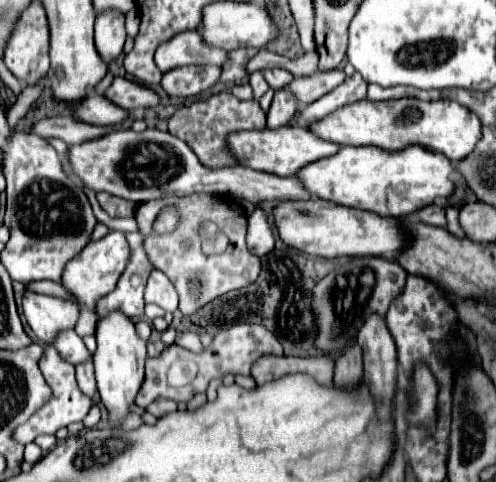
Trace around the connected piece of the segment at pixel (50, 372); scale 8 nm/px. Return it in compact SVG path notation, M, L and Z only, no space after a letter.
M68 363L68 367L40 367L40 371L42 371L46 383L52 387L52 399L50 399L40 411L36 411L24 425L20 425L20 427L14 429L12 439L18 441L18 443L22 443L22 445L32 443L32 441L34 441L38 435L42 435L42 433L56 433L58 429L68 427L68 425L74 423L74 421L82 421L82 419L88 415L90 407L94 405L94 401L88 399L88 397L78 389L76 377L74 377L74 365Z

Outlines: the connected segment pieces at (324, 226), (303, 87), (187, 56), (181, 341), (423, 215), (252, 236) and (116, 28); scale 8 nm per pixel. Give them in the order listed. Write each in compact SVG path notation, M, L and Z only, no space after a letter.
M296 199L280 201L274 209L274 225L280 239L298 251L318 257L386 257L394 259L400 249L404 249L406 235L392 217L378 217L376 213L366 213L360 209L342 207L322 199Z
M334 69L334 71L326 71L326 73L318 71L312 77L296 77L290 85L286 85L286 89L298 97L300 105L308 105L308 103L320 99L322 95L326 95L328 91L336 89L344 79L346 79L346 75L342 69Z
M184 31L174 35L168 43L156 49L156 65L162 73L184 65L218 65L228 61L228 53L204 47L198 31Z
M184 332L180 337L176 337L175 343L188 350L189 346L193 346L194 350L196 349L196 347L198 348L198 351L203 350L203 345L200 341L199 335L195 333Z
M436 203L426 205L420 211L416 211L416 217L418 217L418 221L424 221L424 223L430 223L430 225L436 225L436 227L446 227L444 209Z
M256 209L248 219L246 245L256 257L264 257L274 249L274 225L262 209Z
M106 11L96 17L94 25L94 41L96 51L106 63L116 61L122 55L126 31L124 31L124 13L120 11Z

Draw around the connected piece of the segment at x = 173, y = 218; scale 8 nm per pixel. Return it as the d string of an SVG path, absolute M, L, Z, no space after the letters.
M169 207L165 209L156 220L154 225L155 231L170 231L172 227L177 227L178 225L178 211L175 207Z

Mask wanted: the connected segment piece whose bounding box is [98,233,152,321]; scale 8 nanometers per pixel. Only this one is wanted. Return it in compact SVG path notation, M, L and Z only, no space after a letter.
M126 233L126 239L131 249L131 257L125 271L118 280L118 285L112 293L108 293L98 303L100 317L108 315L114 309L122 309L130 319L138 321L144 317L144 287L148 279L148 271L152 265L144 255L141 233Z

